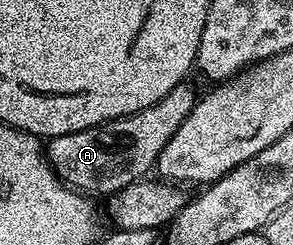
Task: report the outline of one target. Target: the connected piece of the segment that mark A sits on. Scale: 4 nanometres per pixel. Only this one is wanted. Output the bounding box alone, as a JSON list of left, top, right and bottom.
[45,81,197,197]

